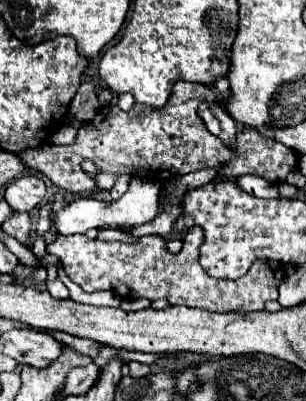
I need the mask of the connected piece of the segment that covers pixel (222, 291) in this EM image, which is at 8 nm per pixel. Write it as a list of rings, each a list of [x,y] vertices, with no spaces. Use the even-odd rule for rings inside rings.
[[[191,227],[189,235],[183,241],[183,249],[179,253],[171,253],[167,249],[167,241],[159,235],[145,235],[139,237],[137,243],[123,243],[123,241],[111,241],[103,243],[97,239],[87,239],[85,235],[57,235],[53,243],[47,245],[47,253],[59,255],[63,261],[63,269],[69,275],[73,283],[77,283],[85,293],[93,291],[113,291],[121,299],[145,298],[149,301],[155,299],[167,299],[171,305],[187,305],[197,309],[209,309],[209,311],[261,311],[265,301],[277,299],[277,287],[285,279],[285,271],[281,265],[269,263],[269,261],[255,261],[247,275],[239,279],[215,279],[207,275],[199,263],[199,247],[205,241],[205,233],[201,227]]]

